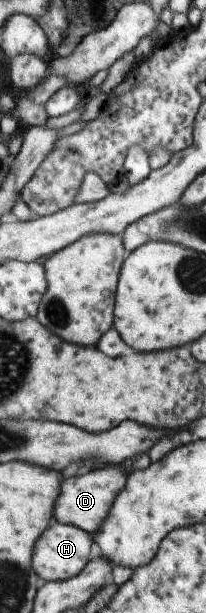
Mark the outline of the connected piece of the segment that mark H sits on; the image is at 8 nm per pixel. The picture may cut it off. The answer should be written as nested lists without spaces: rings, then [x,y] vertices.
[[[52,521],[36,541],[31,558],[31,569],[45,582],[65,581],[83,571],[88,562],[88,554],[93,539],[78,527]]]

